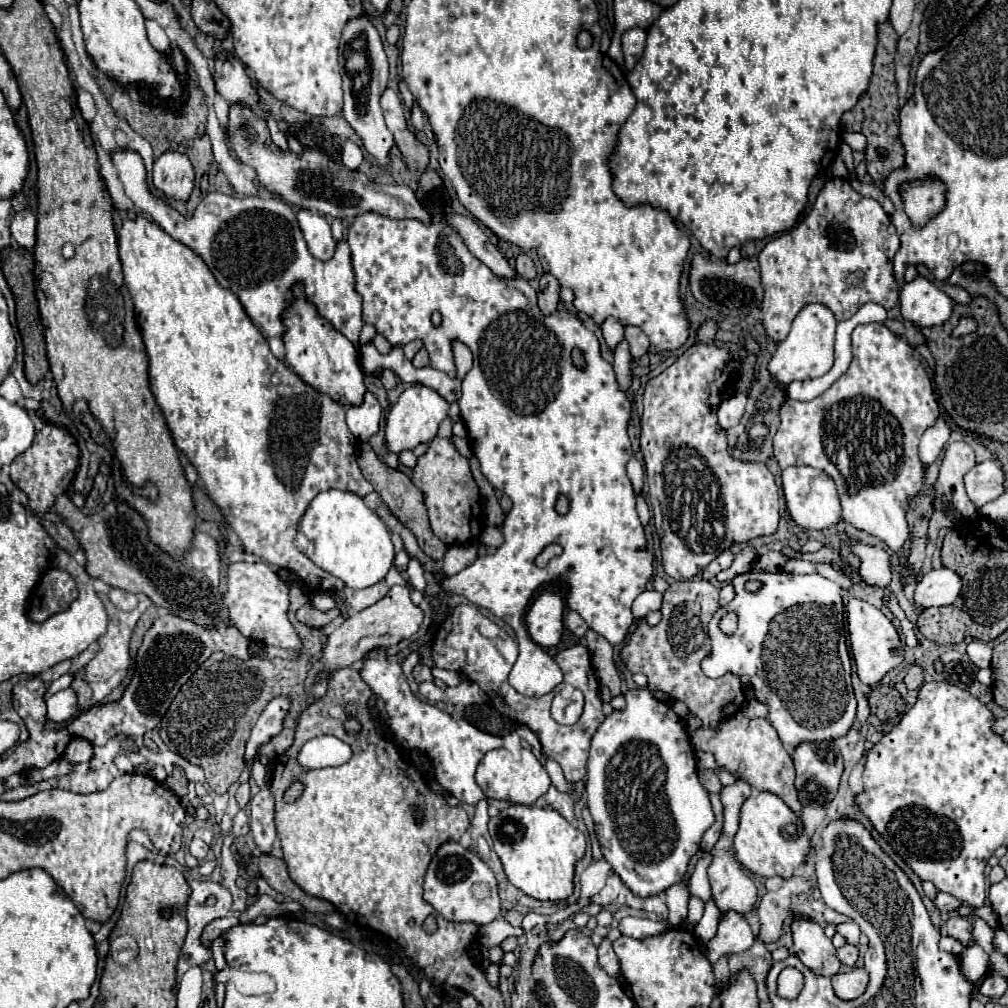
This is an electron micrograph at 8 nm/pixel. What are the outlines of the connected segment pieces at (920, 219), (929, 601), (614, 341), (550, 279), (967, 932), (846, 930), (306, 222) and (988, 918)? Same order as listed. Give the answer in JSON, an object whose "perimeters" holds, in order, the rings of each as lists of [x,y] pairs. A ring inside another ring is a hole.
{"perimeters":[[[[939,180],[911,182],[901,186],[903,206],[915,228],[921,228],[945,204],[945,186]]],[[[933,568],[917,582],[913,602],[919,610],[953,604],[959,590],[961,590],[961,578],[955,572],[947,568]]],[[[607,318],[605,324],[601,326],[601,330],[603,330],[603,338],[611,350],[615,350],[615,346],[619,346],[619,342],[623,342],[623,338],[625,338],[623,326],[615,318]]],[[[551,274],[541,276],[541,286],[539,286],[539,308],[543,314],[551,314],[557,310],[559,304],[559,282]]],[[[959,914],[949,916],[949,918],[939,926],[939,932],[941,932],[941,936],[951,936],[951,938],[959,940],[965,948],[969,948],[971,944],[975,944],[971,920],[969,920],[969,918],[963,918],[963,916],[959,916]]],[[[845,922],[845,924],[837,924],[837,932],[841,934],[841,936],[845,936],[847,938],[847,942],[849,944],[853,944],[853,946],[859,946],[859,926],[855,924],[855,922]]],[[[301,210],[297,214],[297,220],[299,220],[299,226],[303,230],[309,252],[319,260],[331,260],[335,254],[337,242],[331,236],[329,220],[325,216],[309,212],[309,210]]],[[[985,904],[981,910],[977,910],[979,914],[979,918],[983,918],[991,928],[997,928],[997,914],[995,914],[995,910],[993,910],[993,906],[991,904]]]]}

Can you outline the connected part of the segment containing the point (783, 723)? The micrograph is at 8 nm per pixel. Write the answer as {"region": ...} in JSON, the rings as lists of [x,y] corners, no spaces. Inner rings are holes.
{"region":[[[779,570],[779,572],[775,572],[775,574],[771,574],[771,572],[745,572],[745,574],[739,574],[731,584],[733,584],[733,588],[735,588],[735,598],[733,598],[727,606],[721,606],[721,608],[715,612],[713,620],[709,622],[709,636],[711,636],[711,646],[713,646],[713,648],[711,648],[711,654],[701,662],[701,668],[703,668],[705,676],[709,676],[709,678],[719,678],[719,676],[723,676],[723,674],[727,674],[727,672],[741,676],[741,674],[745,674],[745,666],[747,666],[747,664],[753,664],[753,666],[755,666],[755,674],[751,676],[751,684],[753,684],[753,688],[755,688],[755,696],[757,696],[757,700],[761,700],[761,702],[765,702],[765,704],[769,706],[769,716],[767,716],[767,718],[769,718],[769,722],[773,724],[773,728],[777,730],[777,734],[779,734],[783,746],[785,746],[789,752],[795,750],[795,746],[799,746],[799,742],[829,742],[829,740],[843,738],[843,736],[851,730],[851,726],[853,726],[853,722],[855,722],[857,702],[855,702],[855,694],[853,694],[853,686],[851,686],[851,664],[849,664],[849,652],[847,652],[847,644],[845,644],[843,590],[841,590],[841,586],[835,584],[835,582],[831,582],[831,580],[827,580],[827,578],[823,578],[823,576],[819,576],[819,574],[799,576],[799,574],[789,574],[789,572],[783,572],[783,570]],[[747,580],[759,580],[759,582],[763,582],[761,592],[757,592],[757,594],[745,592],[743,584],[745,584]],[[731,610],[739,616],[739,626],[737,626],[737,632],[735,632],[733,636],[725,636],[725,634],[719,630],[719,620],[721,620],[727,612],[731,612]]]}

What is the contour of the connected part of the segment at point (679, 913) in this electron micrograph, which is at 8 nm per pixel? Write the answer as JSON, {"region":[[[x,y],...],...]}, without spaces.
{"region":[[[681,880],[677,882],[675,886],[671,886],[667,892],[667,908],[669,908],[669,928],[681,928],[685,918],[687,918],[687,902],[689,902],[689,888],[687,888],[687,882]]]}

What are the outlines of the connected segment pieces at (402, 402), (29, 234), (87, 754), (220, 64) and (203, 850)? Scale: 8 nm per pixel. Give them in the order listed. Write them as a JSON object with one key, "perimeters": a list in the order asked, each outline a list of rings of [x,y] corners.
{"perimeters":[[[[415,384],[407,388],[399,400],[391,406],[385,422],[385,448],[389,452],[401,454],[403,450],[415,450],[419,444],[427,444],[437,436],[439,424],[447,418],[449,404],[431,388]]],[[[21,210],[11,220],[11,236],[23,246],[33,248],[35,244],[35,214],[29,210]]],[[[73,738],[63,754],[63,758],[71,764],[79,764],[79,762],[89,762],[93,758],[93,746],[83,740],[83,738]]],[[[223,58],[215,60],[215,84],[217,92],[229,104],[241,104],[247,108],[255,108],[261,104],[261,96],[253,80],[247,76],[245,66],[239,58]]],[[[193,838],[191,846],[189,846],[189,852],[191,852],[191,854],[197,858],[197,860],[203,860],[203,858],[207,856],[207,852],[209,852],[209,846],[207,846],[203,840]]]]}

